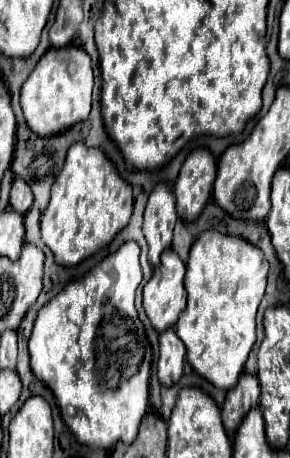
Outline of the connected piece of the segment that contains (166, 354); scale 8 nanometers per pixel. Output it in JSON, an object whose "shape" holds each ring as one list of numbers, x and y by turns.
{"shape":[[169,327,159,335,161,343,161,357,159,357,159,381,161,385,173,385,179,381,183,373,183,361,185,361,185,345,177,337,175,329]]}

